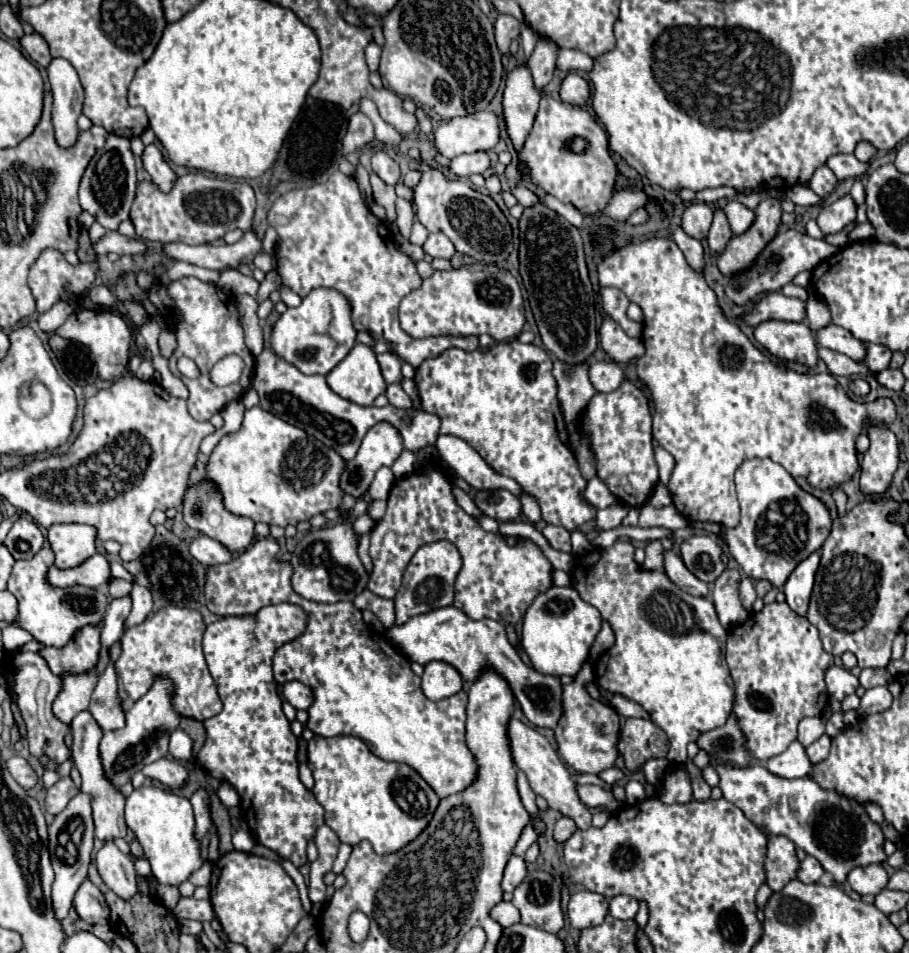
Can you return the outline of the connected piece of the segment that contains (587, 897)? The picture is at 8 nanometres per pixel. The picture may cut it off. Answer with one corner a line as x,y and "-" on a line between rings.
580,890
570,896
568,902
568,918
570,924
578,930
598,926
604,922
604,916
608,914
608,898
590,892
590,890

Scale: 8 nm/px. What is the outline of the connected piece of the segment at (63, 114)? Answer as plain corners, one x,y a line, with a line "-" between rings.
54,58
50,62
48,80
54,94
52,122
56,130
56,142
60,146
72,146
80,132
76,120
82,114
84,88
78,80
74,66
64,58

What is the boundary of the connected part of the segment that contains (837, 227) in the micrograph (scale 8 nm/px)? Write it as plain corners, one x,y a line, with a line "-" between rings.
844,194
836,202
832,202
828,208
822,208
816,222
818,222
820,230
822,230
822,234
828,236
828,234
840,232
854,218
856,218
856,204
854,204
850,194

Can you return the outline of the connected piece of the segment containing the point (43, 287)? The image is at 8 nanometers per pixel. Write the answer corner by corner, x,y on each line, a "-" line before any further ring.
44,250
36,264
32,264
28,274
30,290
36,298
36,310
50,310
62,296
64,290
82,294
94,284
98,264
78,264
70,266
62,252

